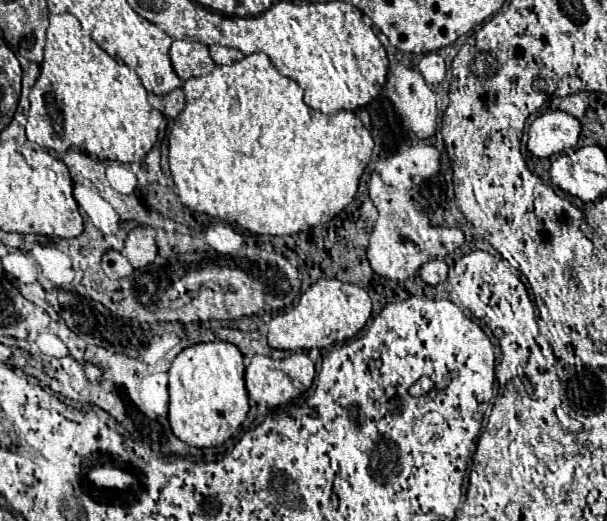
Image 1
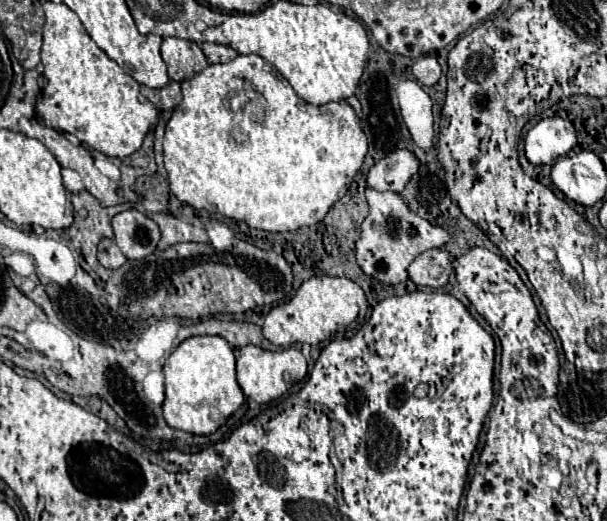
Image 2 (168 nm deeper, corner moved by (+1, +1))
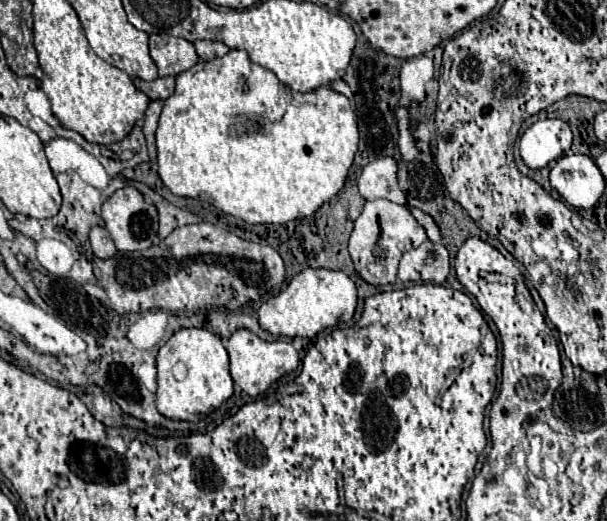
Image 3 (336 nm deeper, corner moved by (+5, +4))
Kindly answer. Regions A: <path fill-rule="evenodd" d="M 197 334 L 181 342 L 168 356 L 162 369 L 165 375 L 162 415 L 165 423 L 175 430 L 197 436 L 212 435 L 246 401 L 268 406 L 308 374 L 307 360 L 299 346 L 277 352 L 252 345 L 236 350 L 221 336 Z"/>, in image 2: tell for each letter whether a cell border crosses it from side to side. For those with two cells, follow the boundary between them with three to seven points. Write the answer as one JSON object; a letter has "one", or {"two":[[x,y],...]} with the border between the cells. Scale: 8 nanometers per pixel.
{"A":{"two":[[237,350],[235,355],[236,381],[247,400]]}}

